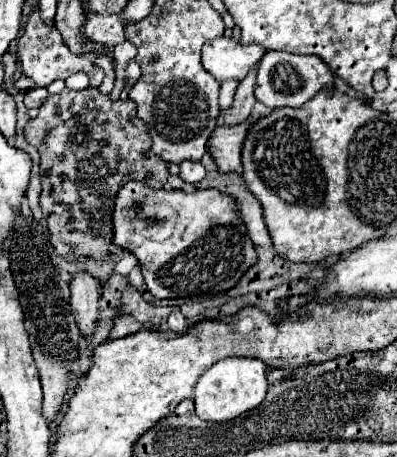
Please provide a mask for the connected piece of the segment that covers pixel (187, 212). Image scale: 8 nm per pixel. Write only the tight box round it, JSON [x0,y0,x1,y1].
[113,182,257,300]

